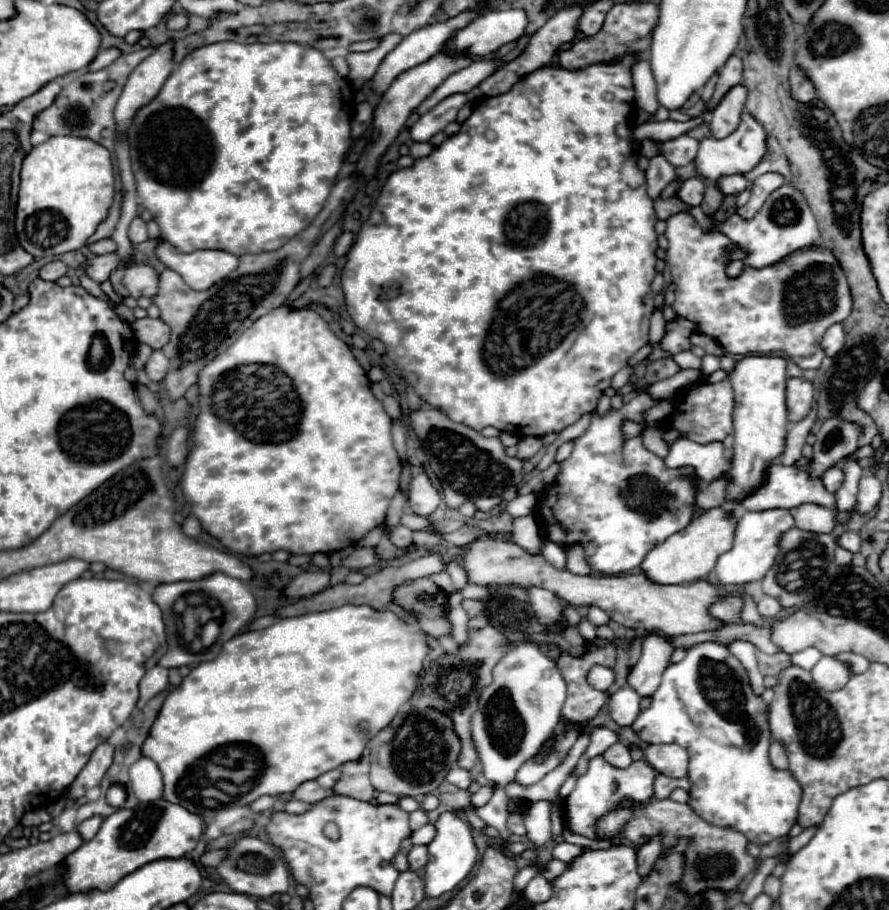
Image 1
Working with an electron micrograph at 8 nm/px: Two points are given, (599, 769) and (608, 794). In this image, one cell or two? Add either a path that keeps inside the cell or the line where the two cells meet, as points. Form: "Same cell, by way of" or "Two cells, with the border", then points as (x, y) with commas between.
Same cell, by way of (603, 782)

